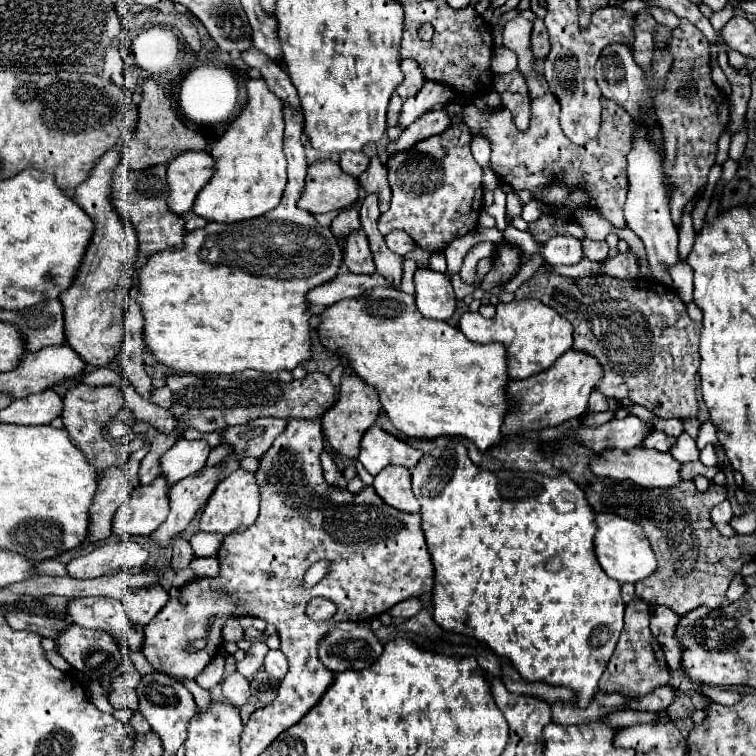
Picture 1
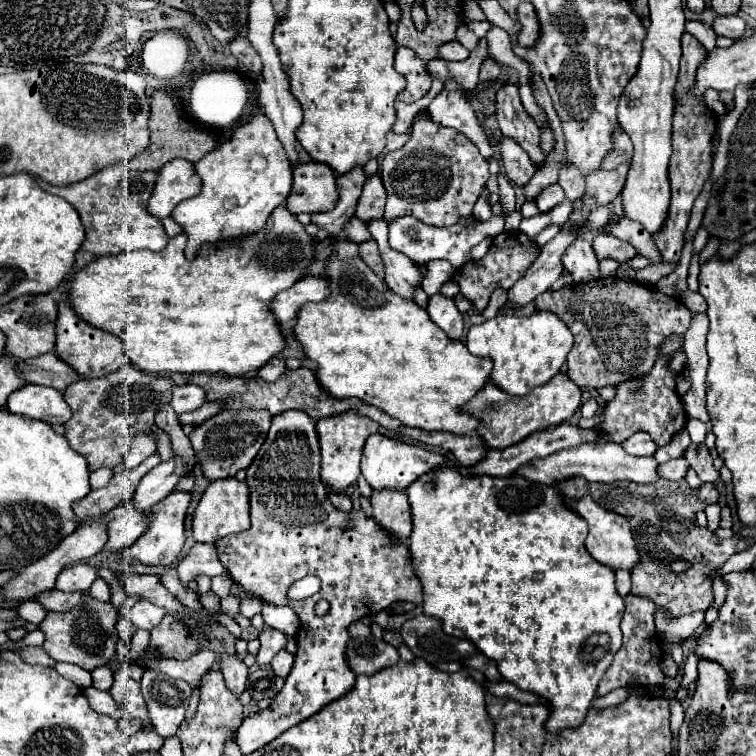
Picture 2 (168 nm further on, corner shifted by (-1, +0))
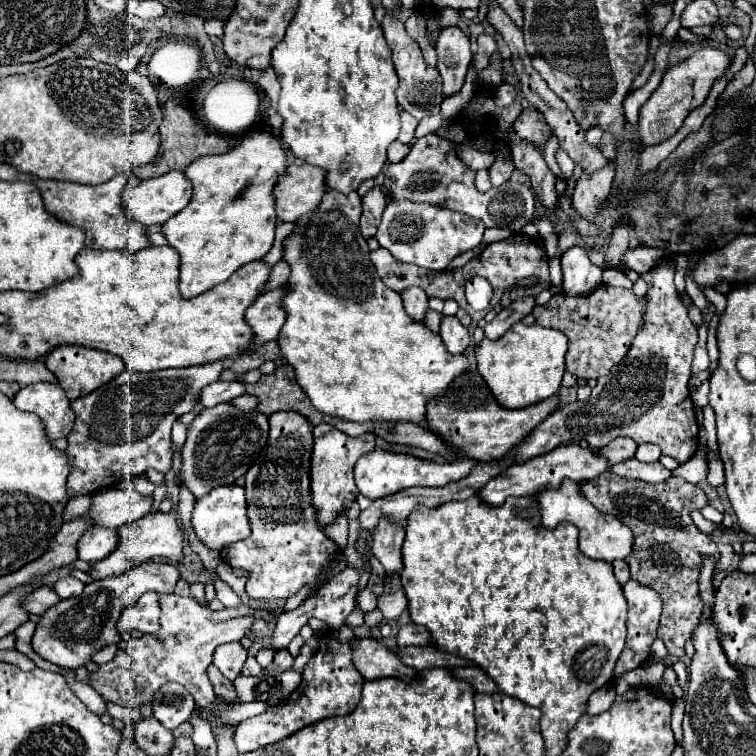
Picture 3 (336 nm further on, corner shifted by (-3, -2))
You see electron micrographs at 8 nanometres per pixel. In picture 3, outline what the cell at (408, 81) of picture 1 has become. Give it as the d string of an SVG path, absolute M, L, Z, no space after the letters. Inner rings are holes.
M394 10L386 12L386 16L382 20L382 28L384 28L386 42L392 48L392 62L394 62L394 68L398 72L398 78L400 78L400 86L396 90L400 108L406 110L406 112L410 112L416 120L422 120L426 116L438 114L440 112L440 102L444 100L442 94L440 94L440 76L438 76L438 70L426 66L420 46L416 44L414 38L408 36L408 32L404 30L404 24L398 18L394 18Z

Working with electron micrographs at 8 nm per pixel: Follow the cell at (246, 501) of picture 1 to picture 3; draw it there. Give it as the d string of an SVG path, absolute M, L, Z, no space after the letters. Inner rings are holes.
M238 484L216 486L214 490L210 490L210 494L196 500L196 506L194 506L194 512L192 512L192 528L198 536L198 540L212 550L222 550L224 546L232 544L232 542L244 540L250 534L244 488L238 486Z

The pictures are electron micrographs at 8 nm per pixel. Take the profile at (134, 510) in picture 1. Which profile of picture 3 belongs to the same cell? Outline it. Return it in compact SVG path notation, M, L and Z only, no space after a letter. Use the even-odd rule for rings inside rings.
M94 526L86 530L82 540L78 542L78 558L96 564L118 548L118 540L120 540L118 530L106 526Z

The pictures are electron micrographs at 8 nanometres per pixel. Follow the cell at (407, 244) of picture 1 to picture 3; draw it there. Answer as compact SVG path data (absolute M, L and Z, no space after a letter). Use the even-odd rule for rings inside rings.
M388 200L388 206L384 210L382 222L376 232L376 240L380 242L382 248L388 248L392 256L400 262L416 264L428 270L446 270L448 262L454 256L480 246L484 238L484 230L486 226L482 226L482 220L470 218L460 212L452 212L446 208L432 206L432 204ZM408 224L416 226L414 232L406 232Z

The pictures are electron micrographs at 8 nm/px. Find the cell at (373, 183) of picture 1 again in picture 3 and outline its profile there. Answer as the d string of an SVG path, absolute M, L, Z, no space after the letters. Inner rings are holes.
M374 186L370 192L362 198L362 218L360 218L360 230L364 238L370 238L378 230L378 222L382 220L382 210L386 208L388 196L382 192L380 186Z

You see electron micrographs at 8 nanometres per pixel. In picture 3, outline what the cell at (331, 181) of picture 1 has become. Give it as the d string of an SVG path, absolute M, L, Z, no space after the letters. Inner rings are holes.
M290 164L274 188L276 214L282 222L294 222L310 214L326 192L326 172L310 164Z

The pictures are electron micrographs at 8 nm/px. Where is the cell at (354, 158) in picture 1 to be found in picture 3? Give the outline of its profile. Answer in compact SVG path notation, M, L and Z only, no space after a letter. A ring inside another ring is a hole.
M326 190L316 212L298 218L296 230L284 240L284 260L292 270L288 280L292 288L282 300L288 318L278 338L284 358L294 366L296 380L310 402L324 414L352 422L426 424L428 402L450 390L454 378L470 368L468 358L464 354L450 354L440 334L428 330L424 322L414 322L406 314L400 294L378 278L368 256L368 244L358 228L362 198L356 190L350 194Z

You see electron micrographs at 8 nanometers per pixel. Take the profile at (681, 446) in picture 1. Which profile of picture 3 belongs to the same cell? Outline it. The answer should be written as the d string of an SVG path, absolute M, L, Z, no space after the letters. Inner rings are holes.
M640 444L638 452L636 452L636 458L640 462L656 462L660 458L660 450L654 444Z

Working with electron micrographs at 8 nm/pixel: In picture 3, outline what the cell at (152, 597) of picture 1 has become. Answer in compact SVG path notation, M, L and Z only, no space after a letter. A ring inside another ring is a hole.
M146 592L136 604L126 608L118 620L120 632L140 630L142 634L154 634L160 628L160 604L156 592Z

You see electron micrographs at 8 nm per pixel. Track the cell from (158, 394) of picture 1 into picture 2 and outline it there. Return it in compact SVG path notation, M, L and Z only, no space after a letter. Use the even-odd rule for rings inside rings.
M194 384L176 386L172 394L172 408L176 414L186 414L200 408L206 402L206 392Z

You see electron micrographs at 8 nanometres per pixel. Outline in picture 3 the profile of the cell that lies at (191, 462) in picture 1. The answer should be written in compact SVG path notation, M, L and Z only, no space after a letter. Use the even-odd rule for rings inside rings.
M134 488L102 490L92 496L90 518L94 524L120 528L130 524L152 510L152 498L136 492Z

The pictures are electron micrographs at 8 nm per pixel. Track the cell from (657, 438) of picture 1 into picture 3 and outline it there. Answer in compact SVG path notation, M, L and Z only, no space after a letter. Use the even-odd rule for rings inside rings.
M620 436L614 442L610 442L608 446L604 446L602 450L598 450L598 454L606 456L610 464L618 464L618 462L632 460L636 456L636 448L638 448L638 444L632 438Z

